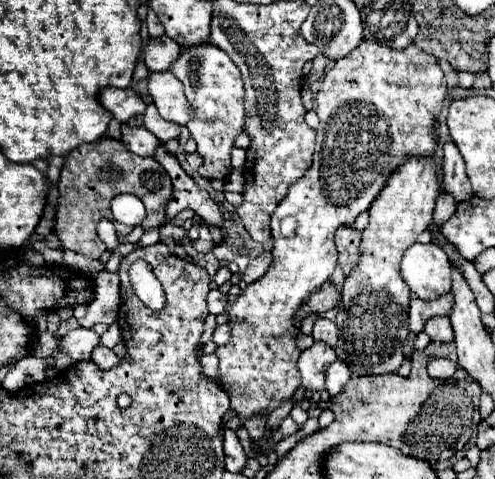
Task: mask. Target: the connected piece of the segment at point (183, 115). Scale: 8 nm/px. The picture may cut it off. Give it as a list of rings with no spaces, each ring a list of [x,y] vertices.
[[[170,71],[148,75],[148,95],[164,119],[178,125],[186,125],[192,119],[192,107],[184,97],[184,87]]]

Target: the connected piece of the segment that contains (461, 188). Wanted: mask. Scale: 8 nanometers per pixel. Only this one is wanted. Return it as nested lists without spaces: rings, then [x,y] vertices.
[[[448,141],[442,147],[442,191],[452,195],[458,203],[472,197],[472,187],[464,169],[464,159],[460,151]]]

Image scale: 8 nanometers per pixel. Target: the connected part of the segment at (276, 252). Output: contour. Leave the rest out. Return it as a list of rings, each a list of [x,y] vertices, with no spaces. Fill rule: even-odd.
[[[364,39],[348,57],[332,63],[326,69],[320,91],[316,95],[316,113],[320,117],[320,125],[316,129],[316,151],[312,165],[304,177],[300,177],[290,187],[288,195],[280,201],[270,221],[274,239],[272,267],[262,279],[246,285],[244,293],[232,301],[228,309],[230,339],[226,345],[216,349],[220,361],[220,385],[230,397],[230,407],[242,421],[260,411],[274,411],[300,387],[300,371],[296,365],[300,351],[294,343],[298,331],[292,325],[292,317],[296,309],[310,297],[310,293],[314,293],[334,273],[338,259],[334,237],[338,227],[352,225],[356,217],[368,209],[368,205],[376,199],[376,193],[380,193],[384,187],[388,173],[392,173],[396,165],[404,163],[406,155],[424,155],[436,149],[432,125],[436,123],[436,117],[442,109],[446,91],[448,87],[438,59],[424,53],[414,43],[402,51],[396,51],[376,41]]]

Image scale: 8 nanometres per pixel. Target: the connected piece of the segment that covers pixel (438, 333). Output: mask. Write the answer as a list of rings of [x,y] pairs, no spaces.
[[[432,317],[432,321],[424,325],[424,331],[428,333],[430,341],[452,341],[452,325],[448,317]]]

